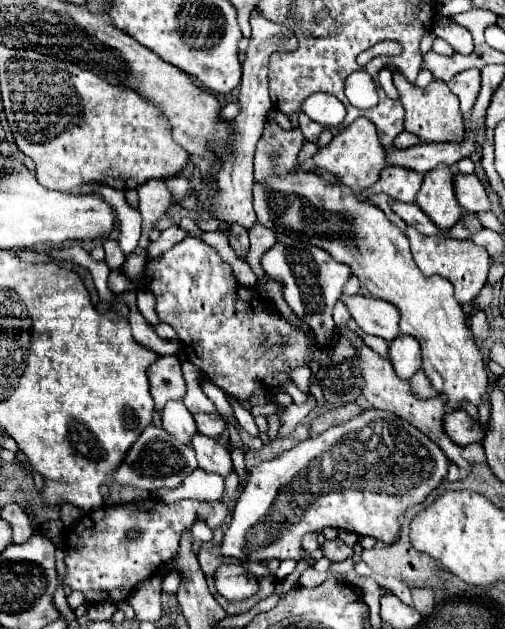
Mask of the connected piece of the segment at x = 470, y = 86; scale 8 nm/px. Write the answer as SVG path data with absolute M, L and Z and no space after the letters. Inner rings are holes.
M464 69L448 81L450 91L460 99L460 109L464 115L474 107L474 101L480 91L480 71L478 69Z

